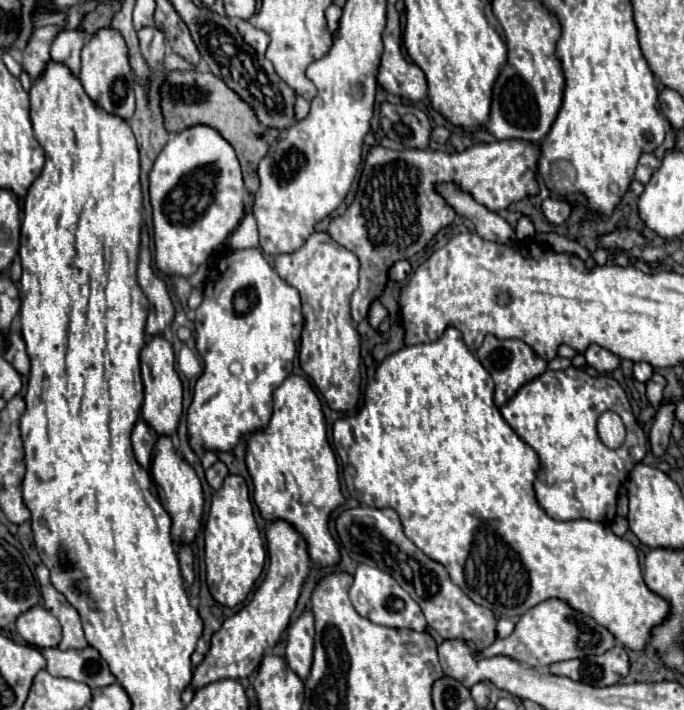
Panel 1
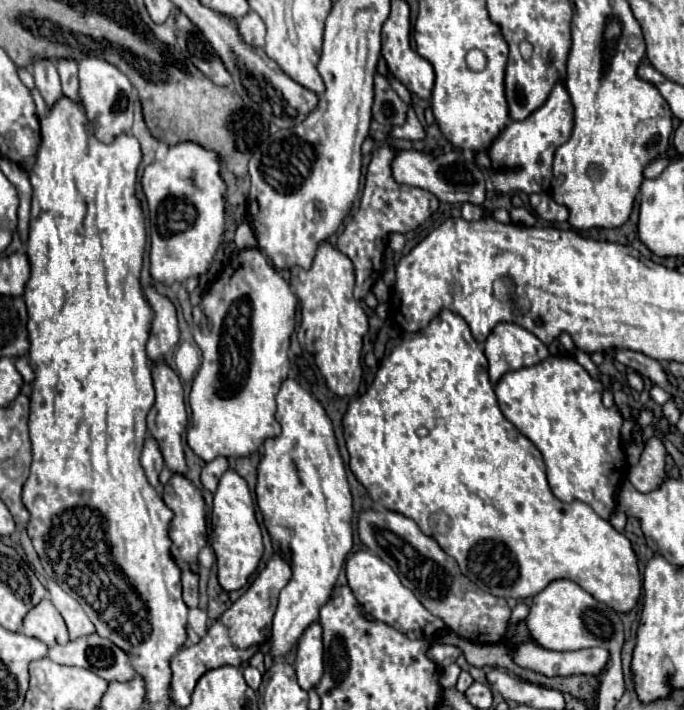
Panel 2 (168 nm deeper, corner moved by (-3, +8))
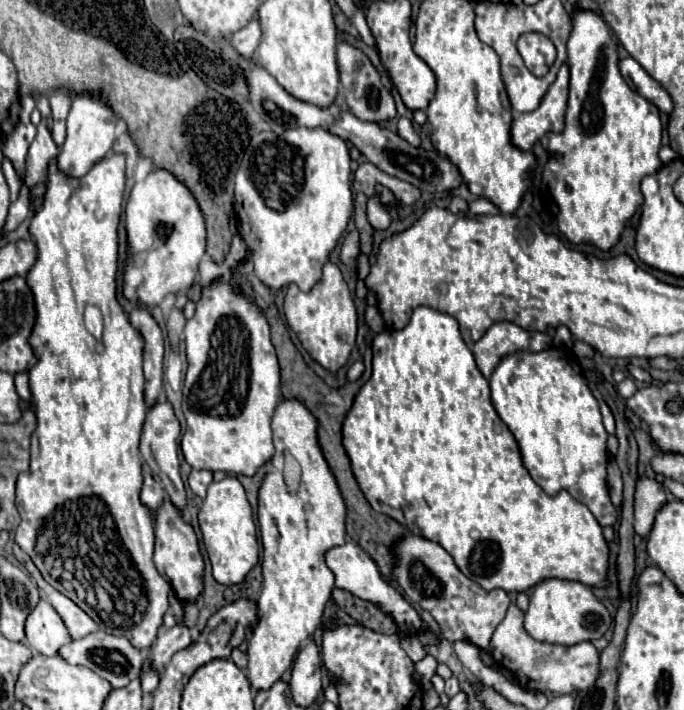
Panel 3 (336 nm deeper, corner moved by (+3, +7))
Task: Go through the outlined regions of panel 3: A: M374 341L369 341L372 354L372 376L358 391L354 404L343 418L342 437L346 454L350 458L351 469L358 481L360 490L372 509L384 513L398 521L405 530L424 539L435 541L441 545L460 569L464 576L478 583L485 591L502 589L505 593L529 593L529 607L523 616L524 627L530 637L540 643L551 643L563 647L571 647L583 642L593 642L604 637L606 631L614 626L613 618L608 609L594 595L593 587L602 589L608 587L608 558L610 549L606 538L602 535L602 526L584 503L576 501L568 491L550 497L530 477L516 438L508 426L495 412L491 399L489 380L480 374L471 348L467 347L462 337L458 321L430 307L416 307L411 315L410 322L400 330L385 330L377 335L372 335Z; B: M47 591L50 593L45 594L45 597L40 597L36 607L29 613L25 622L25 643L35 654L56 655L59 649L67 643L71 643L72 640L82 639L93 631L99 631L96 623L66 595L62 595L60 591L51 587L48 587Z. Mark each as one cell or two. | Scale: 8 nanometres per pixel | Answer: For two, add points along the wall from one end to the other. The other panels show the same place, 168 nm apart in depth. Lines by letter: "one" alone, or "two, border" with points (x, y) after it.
A: two, border (591, 588), (575, 580), (549, 577), (543, 578), (529, 593)
B: two, border (45, 596), (46, 600), (60, 617), (67, 633), (73, 639)

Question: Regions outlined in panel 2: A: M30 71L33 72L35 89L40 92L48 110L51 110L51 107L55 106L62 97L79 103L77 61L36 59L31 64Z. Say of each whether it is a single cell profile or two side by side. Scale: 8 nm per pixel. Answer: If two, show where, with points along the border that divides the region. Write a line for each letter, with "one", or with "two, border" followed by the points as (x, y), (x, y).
A: two, border (55, 61), (54, 64), (63, 96)

